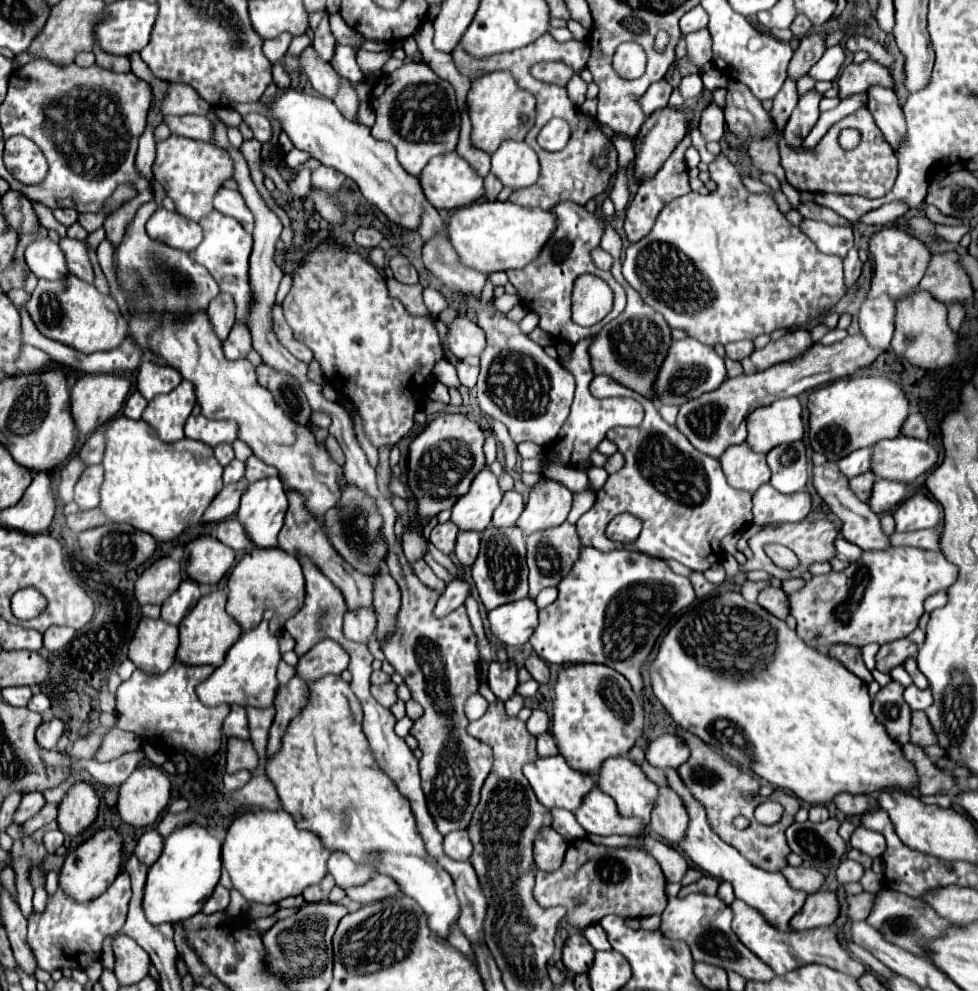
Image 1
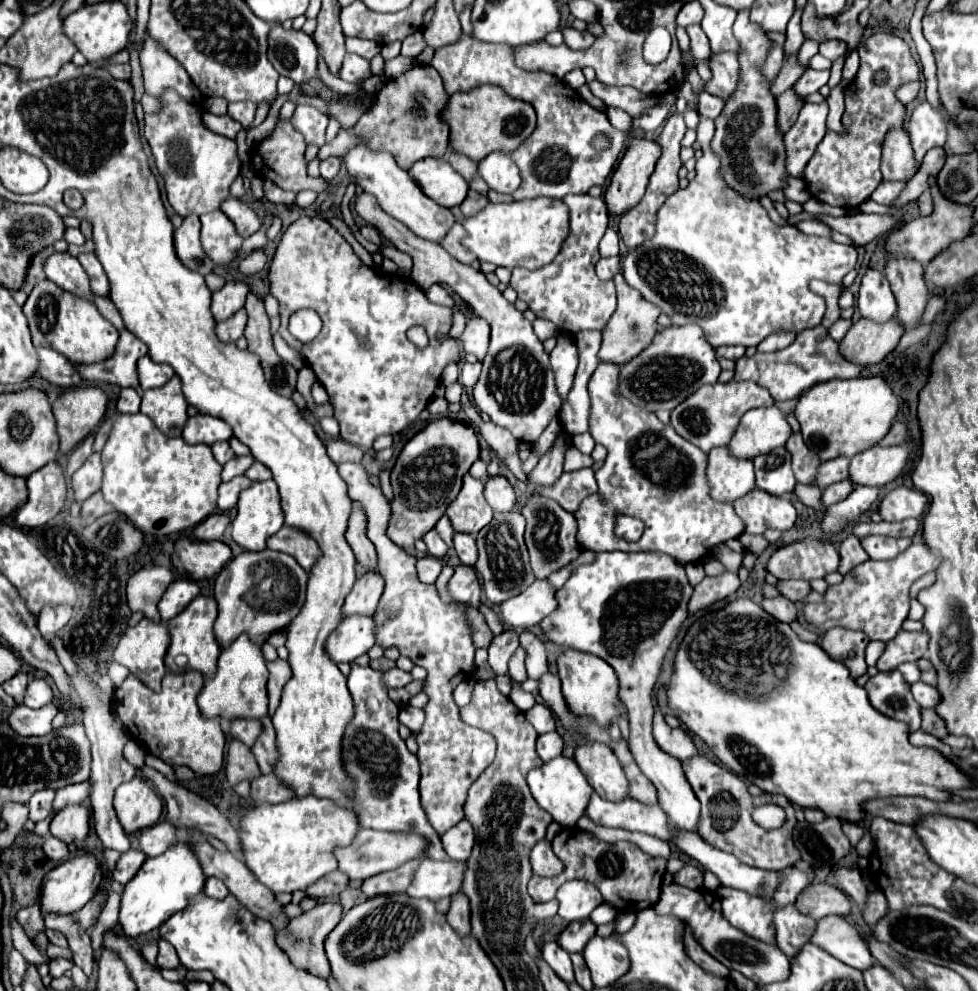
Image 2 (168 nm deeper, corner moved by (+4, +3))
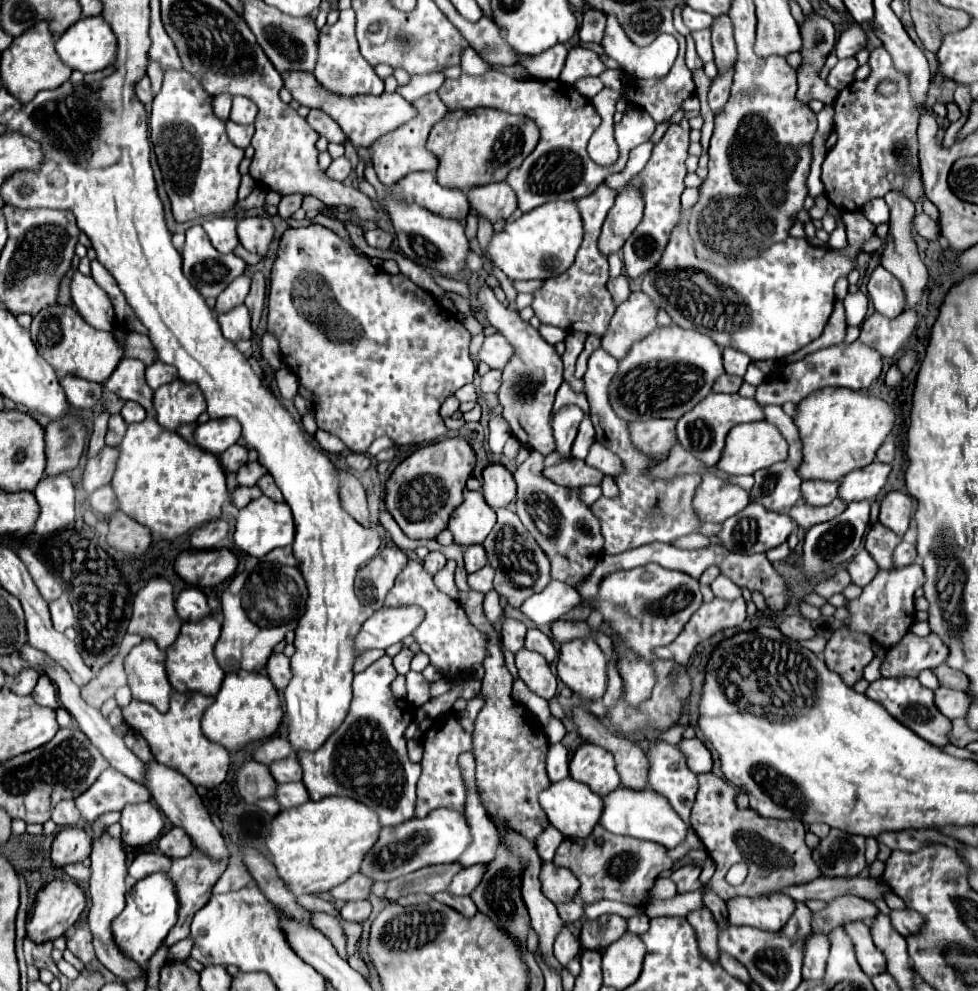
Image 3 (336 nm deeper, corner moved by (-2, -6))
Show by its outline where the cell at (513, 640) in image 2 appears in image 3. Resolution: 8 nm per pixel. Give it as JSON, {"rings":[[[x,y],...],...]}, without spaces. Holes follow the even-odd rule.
{"rings":[[[505,619],[503,629],[501,629],[503,647],[509,649],[511,653],[517,653],[525,643],[525,631],[527,631],[525,623],[521,623],[517,619]]]}

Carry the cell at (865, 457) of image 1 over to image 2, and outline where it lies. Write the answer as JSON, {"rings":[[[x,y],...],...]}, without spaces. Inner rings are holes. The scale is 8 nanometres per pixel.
{"rings":[[[835,458],[835,460],[829,460],[829,462],[821,462],[819,468],[817,468],[815,484],[823,490],[829,484],[845,480],[847,478],[847,464],[849,464],[847,458]]]}

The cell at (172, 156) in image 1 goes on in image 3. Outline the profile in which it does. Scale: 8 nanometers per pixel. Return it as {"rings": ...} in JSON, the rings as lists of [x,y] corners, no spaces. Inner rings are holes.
{"rings":[[[165,71],[163,87],[153,99],[149,127],[175,221],[183,223],[205,219],[207,215],[223,215],[235,207],[241,179],[237,167],[243,159],[243,149],[229,141],[225,123],[211,111],[211,97],[191,73]]]}

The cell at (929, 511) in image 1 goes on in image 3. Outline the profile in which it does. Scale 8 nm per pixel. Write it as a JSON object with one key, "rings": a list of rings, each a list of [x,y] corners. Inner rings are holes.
{"rings":[[[891,491],[883,501],[881,501],[881,513],[879,513],[879,521],[889,527],[891,531],[895,531],[897,535],[905,535],[905,531],[909,529],[913,517],[913,499],[905,493],[899,491]]]}

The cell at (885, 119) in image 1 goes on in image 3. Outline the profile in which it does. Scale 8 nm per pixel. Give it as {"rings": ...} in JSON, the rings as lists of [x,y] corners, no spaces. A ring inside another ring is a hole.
{"rings":[[[889,191],[885,195],[885,201],[891,209],[891,219],[889,219],[889,241],[887,241],[885,253],[881,257],[881,265],[901,283],[905,297],[907,297],[907,309],[915,309],[921,303],[923,291],[929,283],[927,267],[923,265],[923,261],[917,253],[917,245],[915,245],[913,233],[911,233],[911,219],[913,219],[915,207],[913,207],[913,201],[905,199],[905,193],[901,193],[901,191]]]}

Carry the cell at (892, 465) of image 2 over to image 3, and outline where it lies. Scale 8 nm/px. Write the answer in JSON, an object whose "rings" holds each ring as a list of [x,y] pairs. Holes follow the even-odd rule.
{"rings":[[[873,461],[857,471],[851,471],[839,485],[839,497],[847,503],[863,499],[873,501],[879,495],[879,491],[885,487],[889,473],[891,465],[879,461]]]}

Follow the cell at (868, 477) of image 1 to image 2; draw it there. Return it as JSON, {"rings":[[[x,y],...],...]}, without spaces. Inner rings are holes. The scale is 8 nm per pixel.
{"rings":[[[843,480],[843,482],[831,484],[831,486],[827,486],[827,488],[821,492],[821,502],[823,502],[823,506],[831,506],[831,504],[847,498],[851,490],[853,490],[851,480]]]}

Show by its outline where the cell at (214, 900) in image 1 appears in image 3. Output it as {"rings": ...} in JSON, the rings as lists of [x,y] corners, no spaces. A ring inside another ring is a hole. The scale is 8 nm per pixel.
{"rings":[[[233,861],[225,873],[219,877],[219,881],[213,887],[213,893],[229,893],[229,891],[237,891],[241,887],[251,885],[253,879],[249,877],[245,865],[241,861]]]}

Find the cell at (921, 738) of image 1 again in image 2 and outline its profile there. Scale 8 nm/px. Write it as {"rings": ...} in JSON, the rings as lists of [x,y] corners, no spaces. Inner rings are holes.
{"rings":[[[923,710],[923,726],[921,730],[937,736],[937,738],[945,738],[949,732],[947,732],[947,726],[943,722],[943,718],[939,718],[939,714],[935,710]]]}

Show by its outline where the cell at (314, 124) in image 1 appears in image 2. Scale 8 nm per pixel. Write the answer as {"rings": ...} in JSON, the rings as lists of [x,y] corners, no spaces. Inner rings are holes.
{"rings":[[[361,142],[347,156],[343,156],[343,162],[347,166],[347,172],[361,186],[361,190],[373,194],[377,198],[379,206],[389,216],[393,216],[395,220],[399,220],[401,224],[405,224],[415,236],[439,244],[445,238],[445,234],[449,232],[449,228],[455,224],[455,218],[453,218],[451,210],[439,206],[431,198],[427,198],[421,192],[421,188],[415,184],[415,180],[407,174],[407,170],[403,170],[403,168],[397,166],[395,158],[389,152],[371,152]]]}

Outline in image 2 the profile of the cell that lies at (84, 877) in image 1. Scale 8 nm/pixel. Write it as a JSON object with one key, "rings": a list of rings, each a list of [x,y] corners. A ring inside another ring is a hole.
{"rings":[[[81,854],[65,864],[55,866],[43,878],[41,886],[41,914],[73,914],[81,910],[97,892],[99,888],[99,862],[91,854]]]}

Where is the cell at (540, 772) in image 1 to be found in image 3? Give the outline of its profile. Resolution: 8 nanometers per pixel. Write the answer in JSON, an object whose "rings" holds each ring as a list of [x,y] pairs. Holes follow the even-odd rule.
{"rings":[[[571,777],[555,781],[547,789],[543,789],[539,793],[539,803],[547,813],[549,823],[557,827],[565,837],[587,837],[593,831],[593,827],[599,823],[599,817],[603,811],[601,797],[595,795],[587,785],[581,785]]]}

